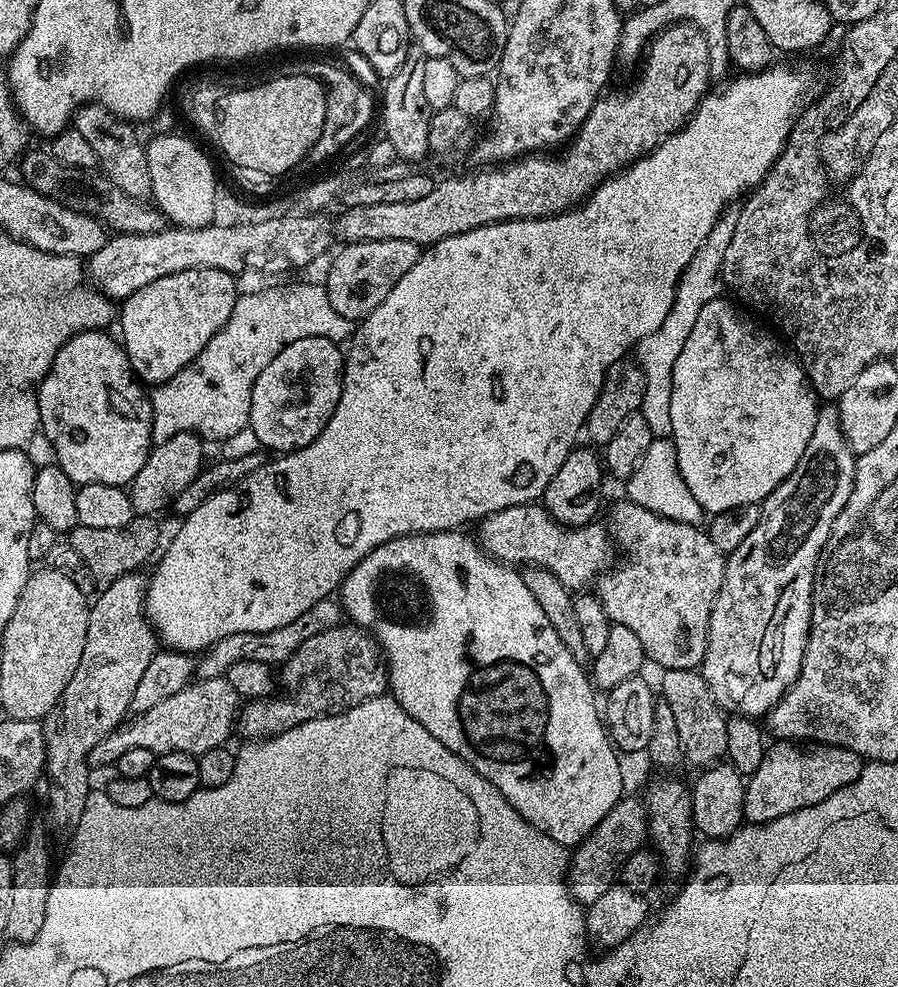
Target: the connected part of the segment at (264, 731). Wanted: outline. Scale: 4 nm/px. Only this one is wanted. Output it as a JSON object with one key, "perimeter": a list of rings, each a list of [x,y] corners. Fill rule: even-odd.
{"perimeter":[[[348,622],[306,638],[279,669],[278,684],[285,692],[247,701],[239,709],[238,728],[248,738],[277,736],[302,722],[319,716],[336,716],[389,691],[388,670],[382,663],[379,644],[363,628]]]}

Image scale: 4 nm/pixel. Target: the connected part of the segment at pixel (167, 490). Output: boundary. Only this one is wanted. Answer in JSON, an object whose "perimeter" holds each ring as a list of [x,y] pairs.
{"perimeter":[[[195,432],[174,434],[174,438],[166,438],[166,442],[155,445],[148,453],[146,462],[142,462],[142,470],[138,470],[127,489],[128,497],[132,499],[133,513],[155,517],[156,512],[162,511],[163,508],[171,509],[182,490],[185,490],[205,467],[204,448],[205,441]]]}

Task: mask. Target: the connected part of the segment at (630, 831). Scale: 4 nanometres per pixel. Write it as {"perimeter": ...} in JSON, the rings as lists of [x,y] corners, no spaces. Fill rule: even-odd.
{"perimeter":[[[631,794],[621,796],[610,814],[606,814],[606,818],[602,818],[602,822],[598,822],[598,826],[594,826],[590,835],[577,844],[571,853],[568,866],[571,896],[581,906],[587,906],[594,902],[594,898],[598,898],[598,894],[606,894],[606,890],[617,883],[626,858],[641,851],[648,839],[648,809],[645,801]]]}

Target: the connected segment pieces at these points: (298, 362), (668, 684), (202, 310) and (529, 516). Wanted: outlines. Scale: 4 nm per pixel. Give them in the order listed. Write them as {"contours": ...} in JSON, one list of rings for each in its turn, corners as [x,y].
{"contours":[[[[298,338],[298,342],[290,342],[290,346],[283,348],[254,382],[248,428],[256,435],[255,443],[269,453],[287,454],[314,442],[314,438],[322,434],[330,414],[334,414],[334,406],[338,406],[343,377],[344,352],[337,341],[330,338]]],[[[667,669],[658,684],[658,692],[662,700],[669,704],[674,712],[675,725],[678,728],[678,738],[681,739],[683,759],[689,764],[697,764],[697,769],[703,770],[713,764],[719,764],[728,755],[728,735],[726,726],[729,717],[720,703],[710,694],[710,686],[704,681],[699,671]]],[[[217,268],[182,270],[125,298],[118,308],[118,336],[136,379],[148,386],[165,384],[185,368],[230,318],[238,295],[236,280],[233,273]]],[[[536,502],[498,510],[479,521],[478,528],[478,543],[493,560],[509,566],[545,568],[569,590],[587,589],[584,587],[588,583],[589,587],[603,576],[613,563],[614,541],[603,523],[593,522],[583,524],[581,528],[567,528]]]]}

